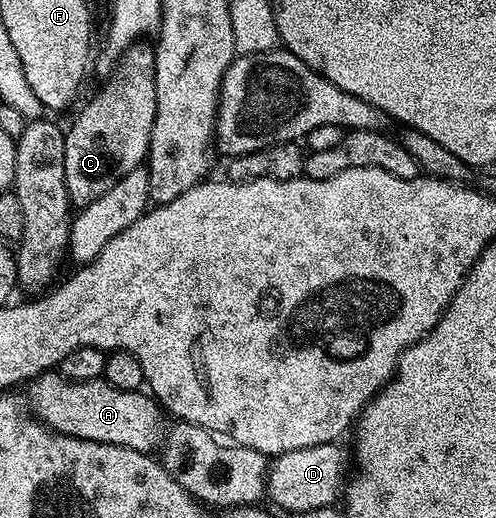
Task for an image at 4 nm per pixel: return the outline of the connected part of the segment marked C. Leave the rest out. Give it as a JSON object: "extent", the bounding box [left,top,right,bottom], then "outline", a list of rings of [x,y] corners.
{"extent":[65,41,157,208],"outline":[[[140,41],[122,55],[119,75],[111,78],[99,94],[89,99],[71,127],[66,127],[65,188],[72,207],[82,208],[97,200],[117,180],[140,169],[147,161],[153,120],[157,116],[155,87],[155,48],[150,41]]]}

